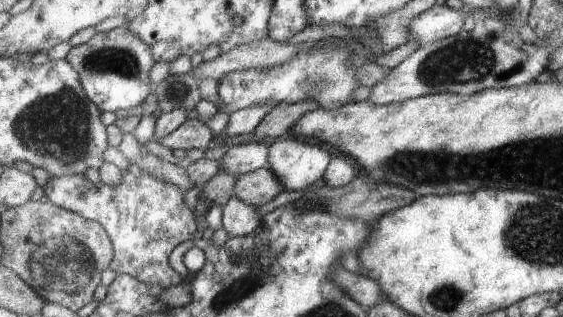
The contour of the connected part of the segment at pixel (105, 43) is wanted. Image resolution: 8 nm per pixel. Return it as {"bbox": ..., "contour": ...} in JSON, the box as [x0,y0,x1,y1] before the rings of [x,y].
{"bbox":[66,24,156,112],"contour":[[[128,24],[96,33],[87,42],[71,48],[66,59],[81,76],[86,95],[102,112],[138,107],[150,95],[150,71],[156,59],[150,44],[142,41]]]}

